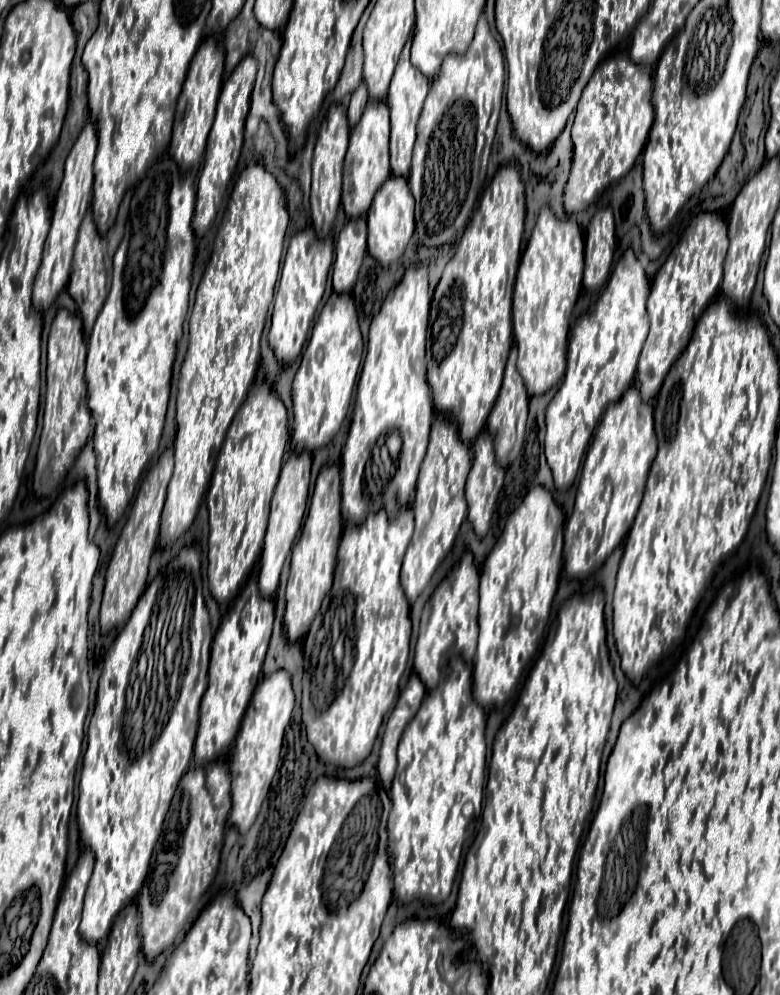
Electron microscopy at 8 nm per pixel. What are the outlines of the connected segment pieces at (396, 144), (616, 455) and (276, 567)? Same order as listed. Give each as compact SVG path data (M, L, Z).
M407 40L399 64L395 68L391 88L387 94L387 104L391 110L391 170L393 176L409 176L411 170L411 154L413 154L413 144L415 144L415 126L429 90L429 80L409 62L409 50L411 50L411 40Z
M629 388L619 402L607 408L586 453L575 508L564 532L563 574L569 580L589 576L621 546L639 510L655 454L653 406L641 400L637 388Z
M301 452L301 454L291 454L289 460L283 464L273 500L271 500L271 514L269 514L269 528L265 536L265 546L261 554L261 572L259 572L259 592L261 596L269 598L277 592L279 586L279 576L281 568L285 564L285 558L289 556L295 538L301 530L301 522L307 510L307 498L309 498L309 478L311 478L311 454Z

